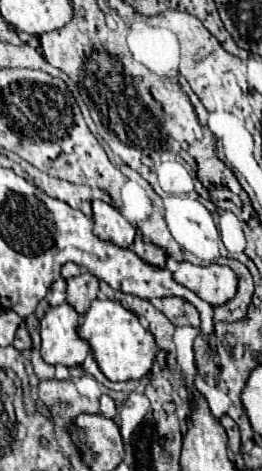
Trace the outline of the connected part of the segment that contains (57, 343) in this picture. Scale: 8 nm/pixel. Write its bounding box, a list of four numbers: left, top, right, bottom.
[41,303,89,365]

